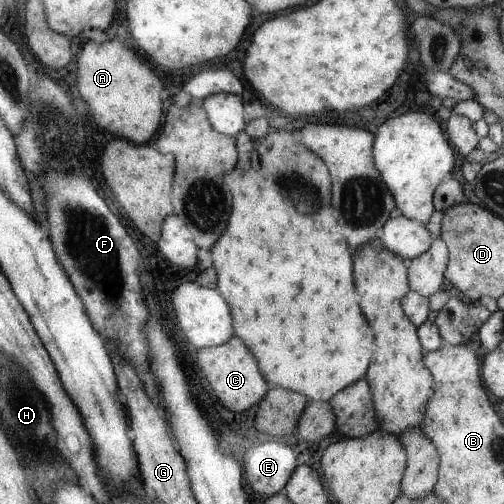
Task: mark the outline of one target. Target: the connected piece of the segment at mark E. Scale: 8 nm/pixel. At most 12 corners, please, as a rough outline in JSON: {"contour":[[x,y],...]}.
{"contour":[[289,445],[248,448],[248,484],[268,497],[286,488],[298,464]]}

